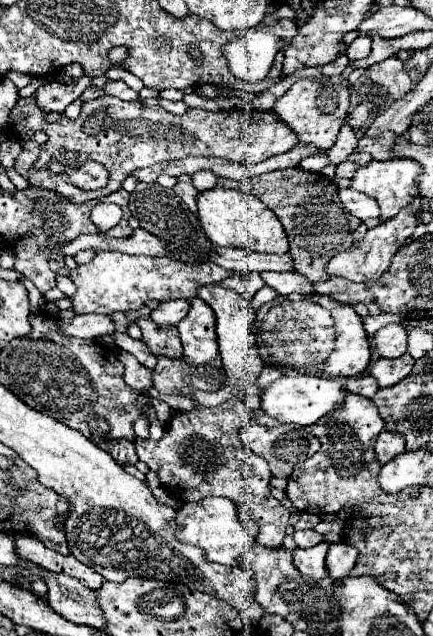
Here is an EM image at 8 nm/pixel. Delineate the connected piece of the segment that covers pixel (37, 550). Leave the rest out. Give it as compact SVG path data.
M16 533L16 547L22 557L28 557L30 561L54 571L54 573L66 573L76 579L86 581L92 589L100 589L102 581L106 581L100 573L96 573L90 567L84 567L80 561L76 561L72 555L60 555L52 549L48 549L42 541L36 537L30 537L28 533Z

